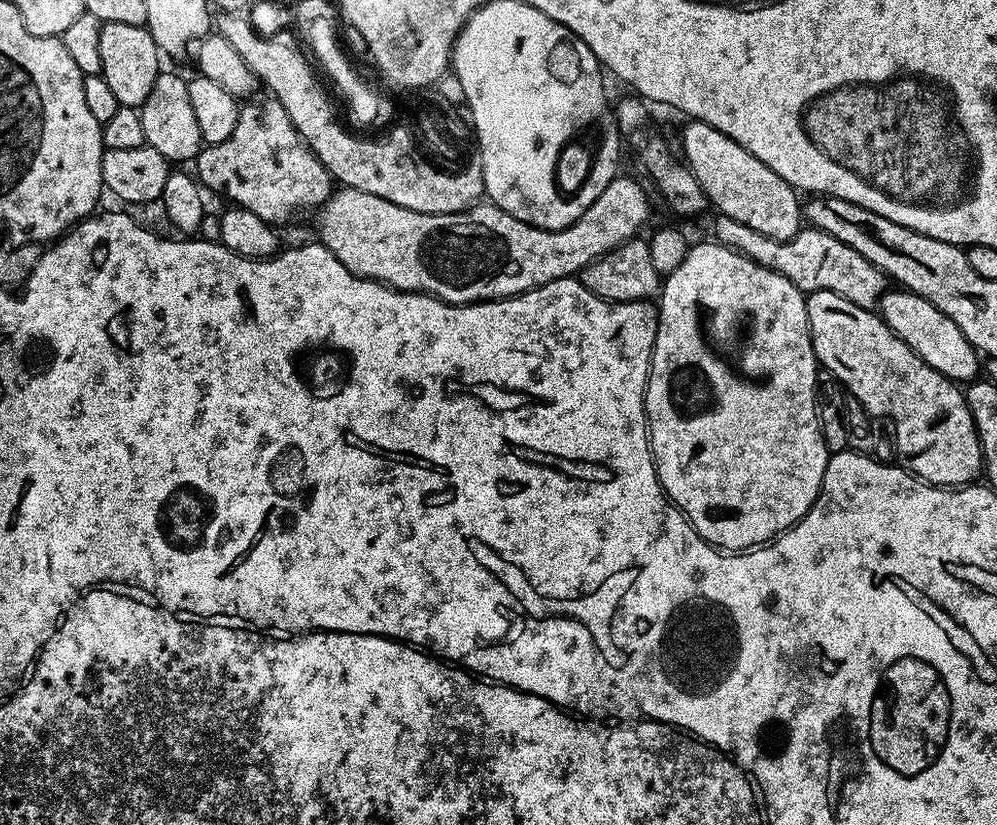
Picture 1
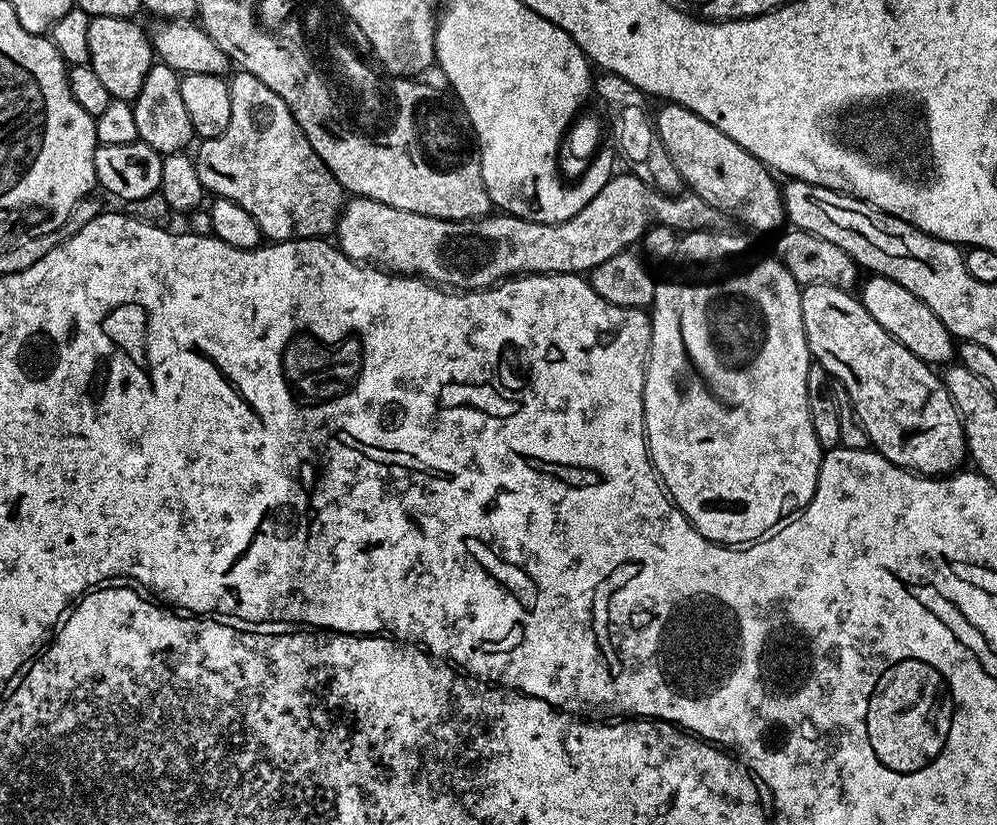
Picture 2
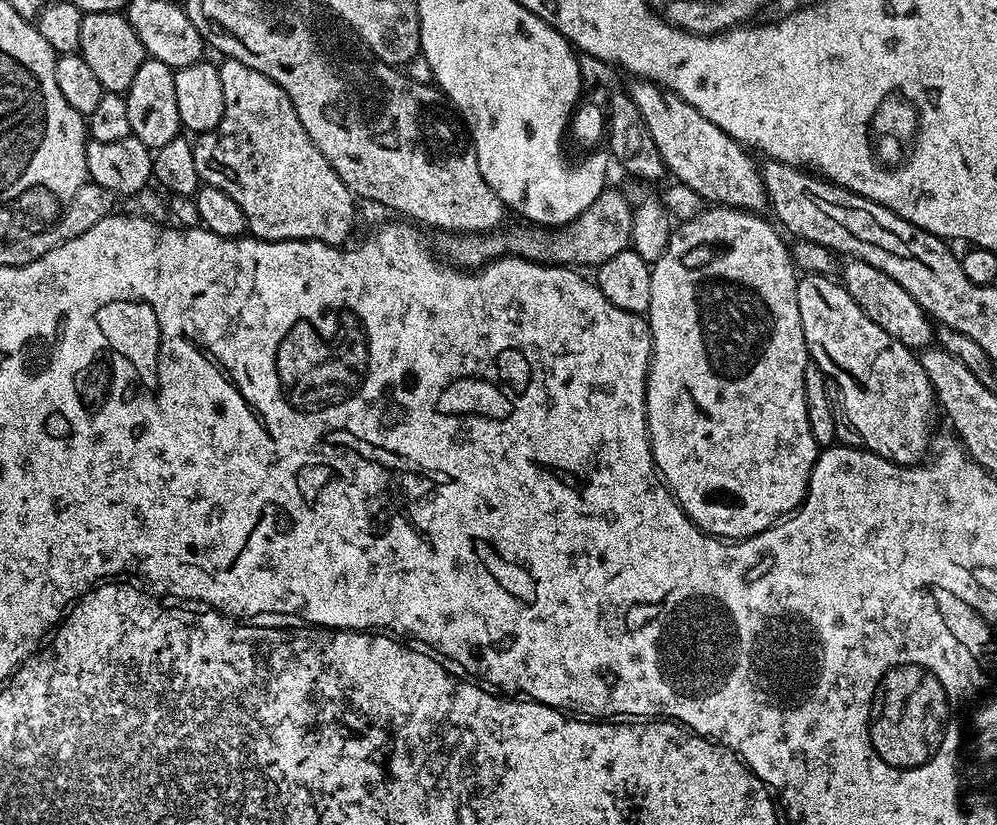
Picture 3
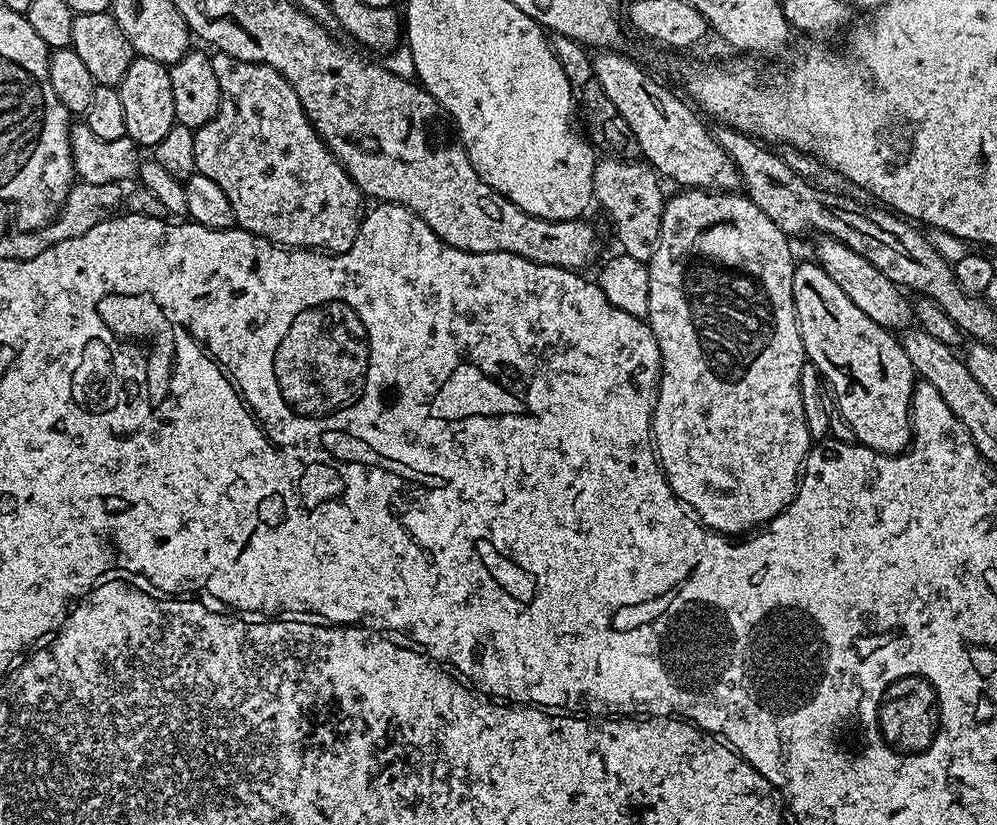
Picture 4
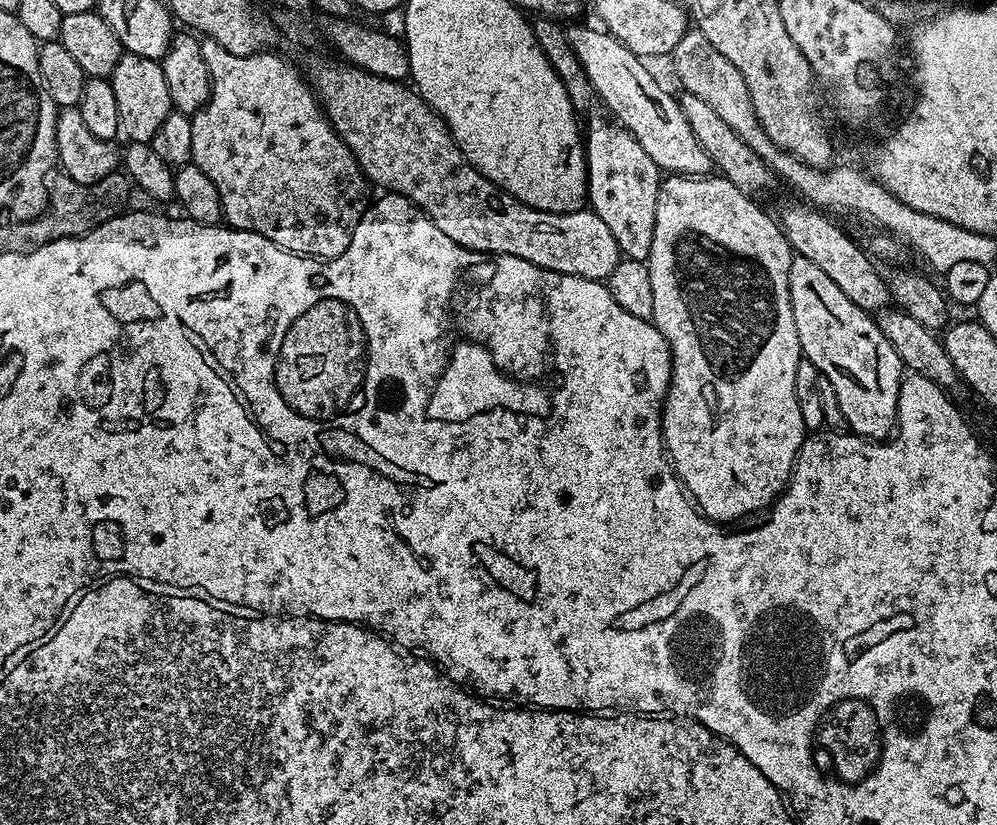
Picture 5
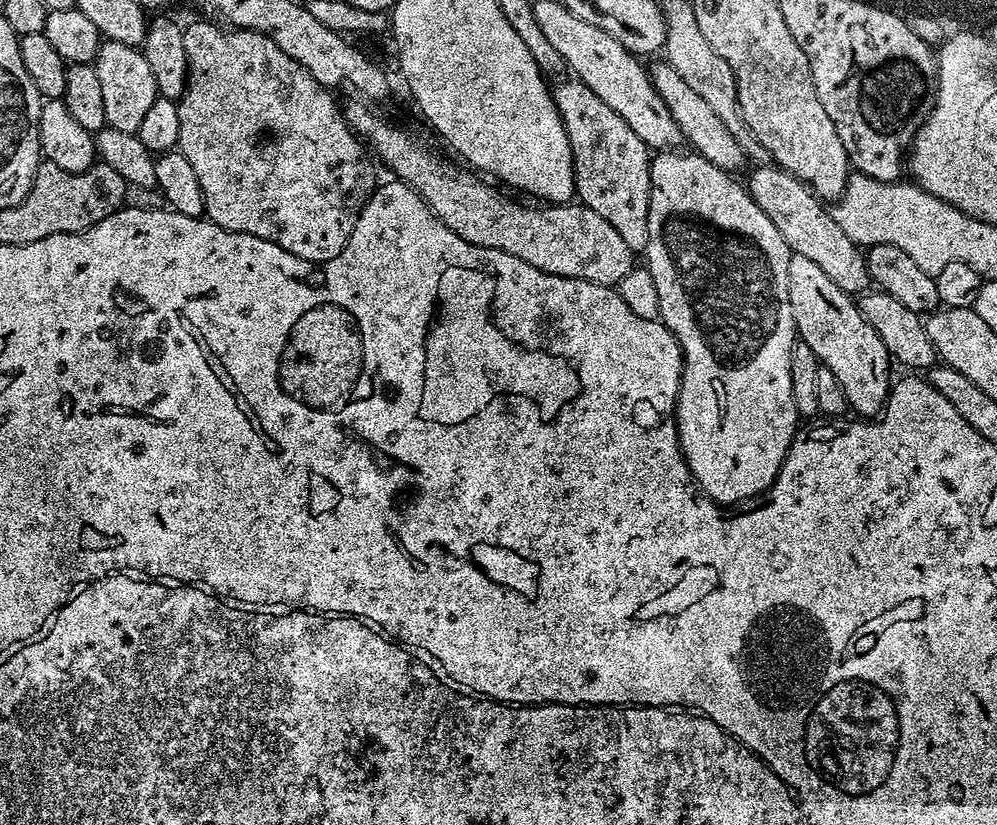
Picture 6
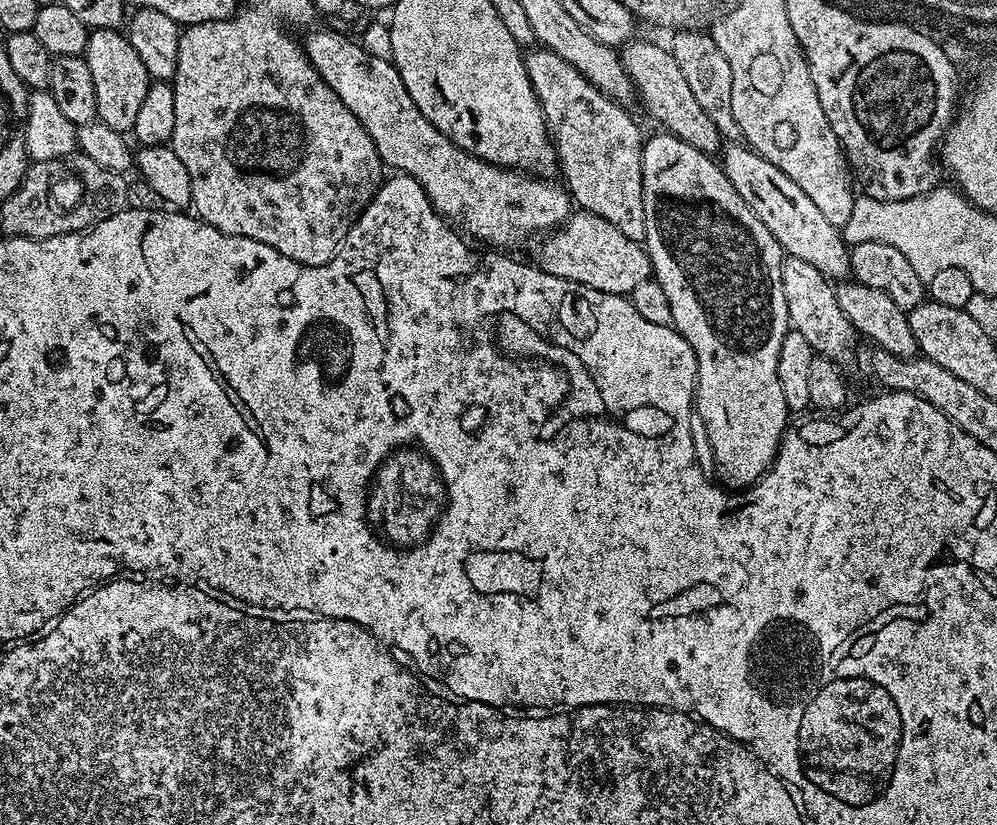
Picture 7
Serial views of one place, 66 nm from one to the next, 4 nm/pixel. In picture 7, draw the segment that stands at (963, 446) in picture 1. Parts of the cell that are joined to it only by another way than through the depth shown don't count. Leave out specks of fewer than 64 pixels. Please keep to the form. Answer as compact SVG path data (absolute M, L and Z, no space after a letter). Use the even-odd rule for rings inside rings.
M785 255L782 266L782 294L786 294L786 310L788 323L798 334L803 334L806 342L810 342L813 353L829 356L831 360L843 361L843 356L852 352L858 341L858 333L852 327L850 318L842 314L842 306L838 306L833 285L810 262L802 262L802 258Z

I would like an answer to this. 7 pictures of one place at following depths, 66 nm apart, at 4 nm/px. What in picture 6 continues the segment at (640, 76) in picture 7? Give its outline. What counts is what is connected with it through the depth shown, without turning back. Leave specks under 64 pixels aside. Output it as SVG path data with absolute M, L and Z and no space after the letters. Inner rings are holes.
M660 62L656 69L654 67L651 69L650 75L652 84L658 90L662 102L666 102L666 110L670 110L670 114L674 114L674 122L678 122L681 137L686 144L688 140L687 147L696 155L706 158L706 162L714 162L714 166L718 166L718 170L740 174L744 164L746 165L746 157L742 146L738 146L738 142L734 142L734 134L730 134L730 130L726 130L726 122L722 122L722 118L718 118L718 114L714 114L713 108L703 98L698 98L698 94L682 78L682 74L678 74L678 70L674 70L674 66Z

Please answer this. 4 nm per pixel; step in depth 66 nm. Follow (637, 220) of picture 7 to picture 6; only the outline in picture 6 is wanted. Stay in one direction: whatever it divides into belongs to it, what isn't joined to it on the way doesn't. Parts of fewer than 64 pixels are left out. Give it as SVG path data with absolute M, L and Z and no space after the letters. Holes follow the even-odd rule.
M567 79L560 85L555 85L554 95L556 109L560 111L564 129L570 138L572 165L576 175L576 196L579 203L594 210L594 214L599 214L601 218L606 218L606 222L610 222L610 226L614 226L614 230L622 234L626 246L630 246L634 254L647 253L650 238L648 211L650 210L650 182L652 181L650 150L644 145L642 138L638 138L638 134L634 134L634 130L630 130L630 126L626 126L626 122L622 122L622 118L614 114L614 110L610 110L610 106L606 106L602 98L598 98L598 94L594 94L594 90L587 88L581 80Z

